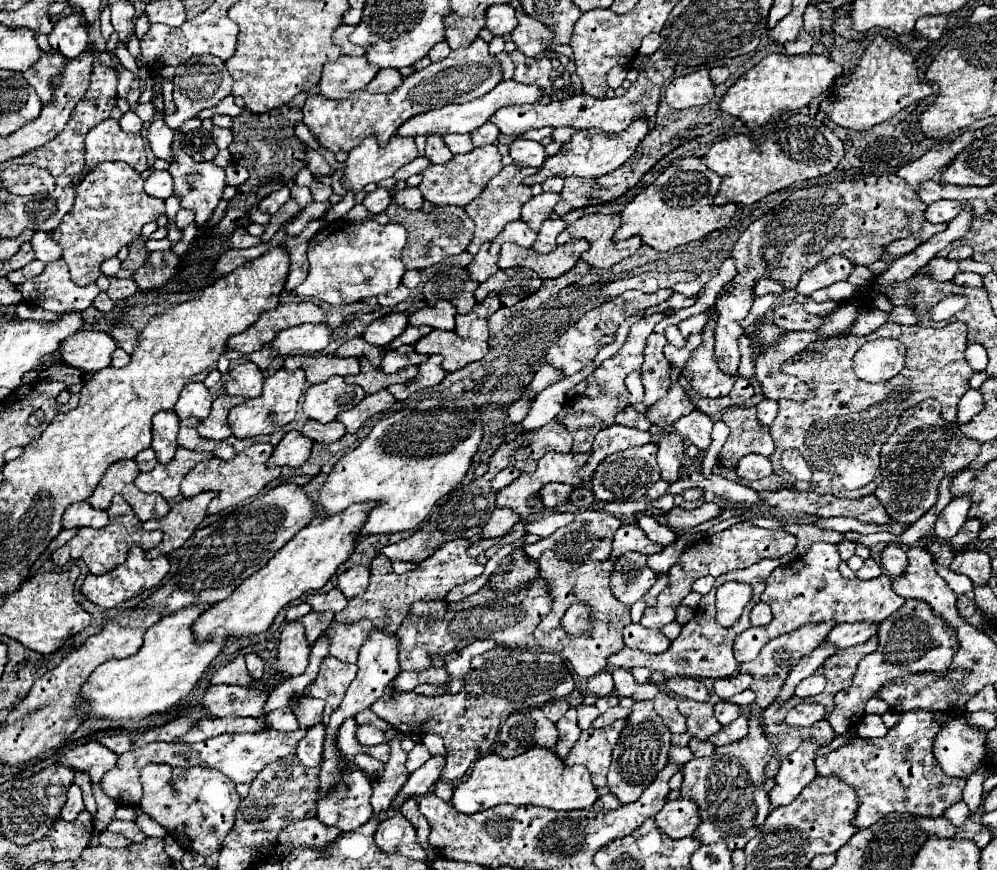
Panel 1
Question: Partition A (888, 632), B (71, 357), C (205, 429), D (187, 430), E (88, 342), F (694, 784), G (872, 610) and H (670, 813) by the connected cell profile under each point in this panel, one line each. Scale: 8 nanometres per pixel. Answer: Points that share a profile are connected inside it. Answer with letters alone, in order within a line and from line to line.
A
B E
C
D
F
G
H

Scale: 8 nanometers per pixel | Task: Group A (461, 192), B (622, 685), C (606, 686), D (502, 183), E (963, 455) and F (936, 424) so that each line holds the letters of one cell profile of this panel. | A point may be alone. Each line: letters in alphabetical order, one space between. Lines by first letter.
A
B
C
D
E F

